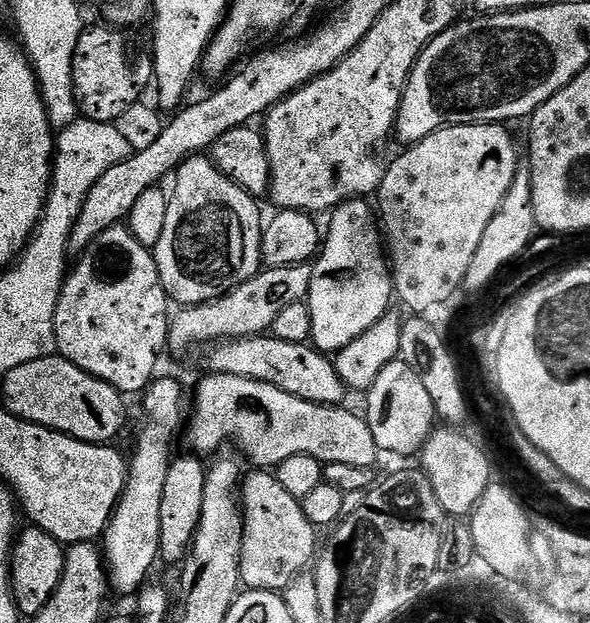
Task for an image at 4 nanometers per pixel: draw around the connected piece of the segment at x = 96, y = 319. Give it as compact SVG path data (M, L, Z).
M119 225L100 233L77 259L78 264L69 268L56 307L57 354L84 369L84 373L112 385L123 396L145 392L159 374L158 362L162 350L165 352L168 347L172 318L172 303L160 281L153 250L140 245L129 226Z

